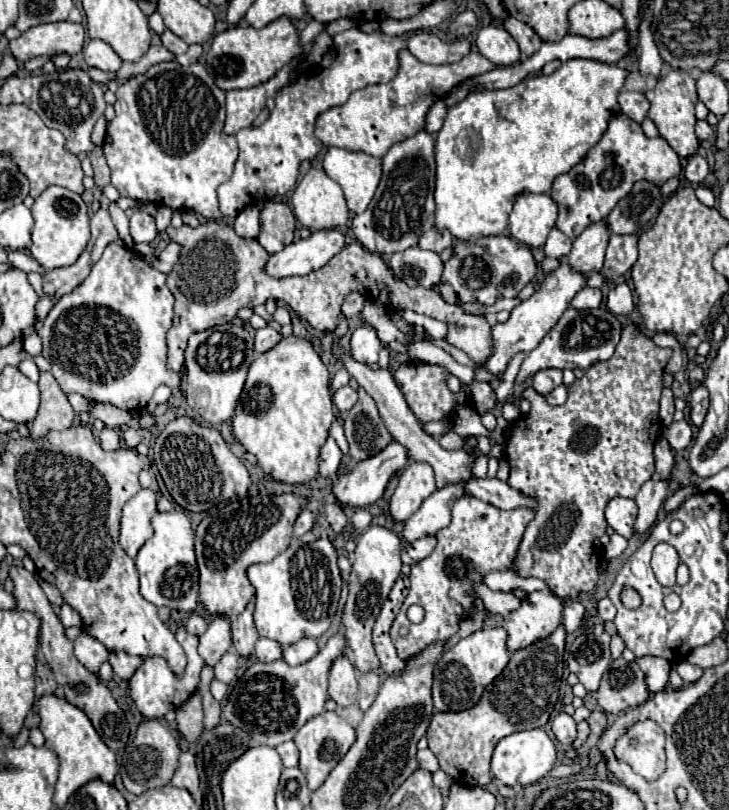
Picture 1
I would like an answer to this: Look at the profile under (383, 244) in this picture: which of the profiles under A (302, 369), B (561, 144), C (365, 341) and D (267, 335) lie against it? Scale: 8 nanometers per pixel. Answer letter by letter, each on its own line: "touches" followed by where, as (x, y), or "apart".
A: apart
B: touches (435, 180)
C: apart
D: apart

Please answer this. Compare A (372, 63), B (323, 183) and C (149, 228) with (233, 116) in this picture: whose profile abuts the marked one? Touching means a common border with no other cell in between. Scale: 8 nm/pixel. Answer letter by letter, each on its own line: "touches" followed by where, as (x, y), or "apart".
A: touches (243, 128)
B: apart
C: apart

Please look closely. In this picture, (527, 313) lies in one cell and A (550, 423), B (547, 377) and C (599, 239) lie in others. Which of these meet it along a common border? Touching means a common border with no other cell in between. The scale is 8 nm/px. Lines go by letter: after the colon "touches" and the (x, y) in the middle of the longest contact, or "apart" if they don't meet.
A: apart
B: apart
C: touches (574, 269)

